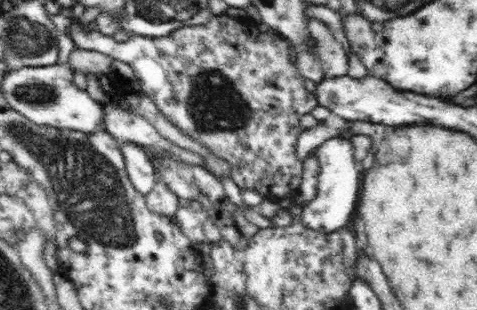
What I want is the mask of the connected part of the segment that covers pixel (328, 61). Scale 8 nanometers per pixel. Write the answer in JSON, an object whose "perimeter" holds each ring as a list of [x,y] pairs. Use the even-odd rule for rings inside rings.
{"perimeter":[[[310,17],[307,20],[306,28],[316,41],[318,60],[327,78],[342,76],[348,73],[347,54],[343,46],[331,33],[329,27],[319,19]]]}

